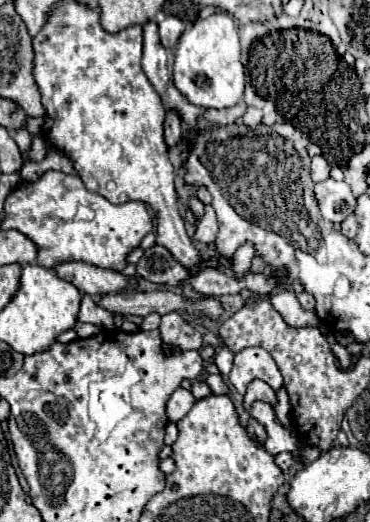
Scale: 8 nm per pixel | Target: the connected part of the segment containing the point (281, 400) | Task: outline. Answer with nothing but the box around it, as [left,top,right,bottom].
[274,387,292,427]

